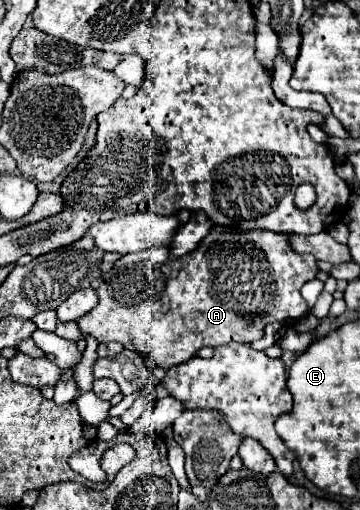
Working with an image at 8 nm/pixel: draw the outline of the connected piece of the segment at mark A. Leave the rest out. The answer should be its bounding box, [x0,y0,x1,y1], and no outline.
[77,226,319,370]

